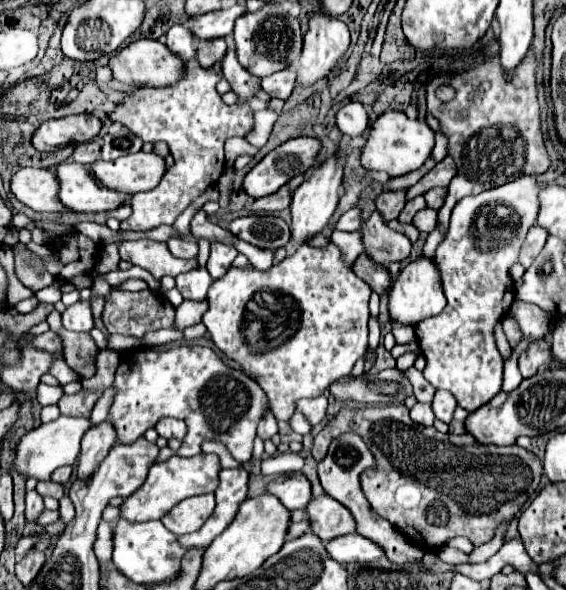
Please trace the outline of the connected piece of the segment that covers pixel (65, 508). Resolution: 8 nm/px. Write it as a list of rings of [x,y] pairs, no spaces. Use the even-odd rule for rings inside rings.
[[[64,495],[64,497],[60,499],[60,517],[62,517],[62,521],[64,521],[66,525],[74,519],[74,505],[72,505],[72,501],[70,501],[68,495]]]

